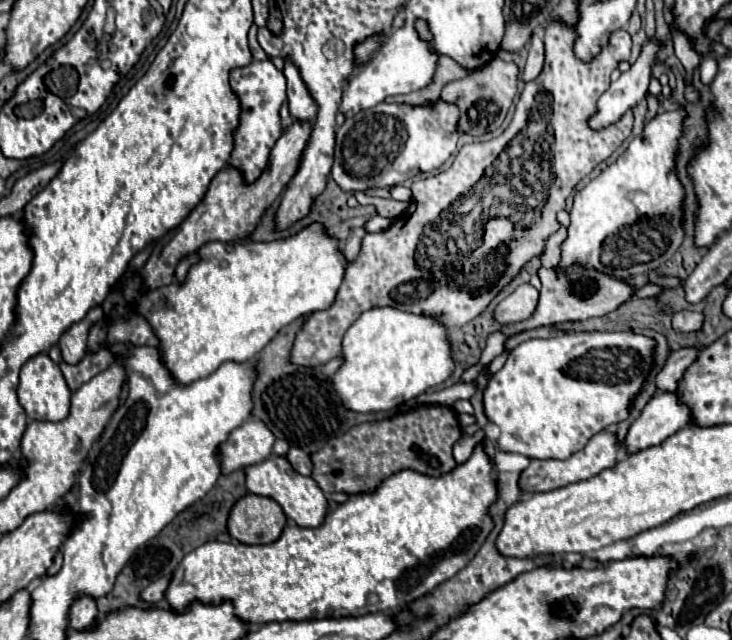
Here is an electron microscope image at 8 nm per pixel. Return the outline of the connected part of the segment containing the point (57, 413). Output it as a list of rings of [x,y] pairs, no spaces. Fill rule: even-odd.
[[[36,354],[30,358],[20,370],[20,384],[18,384],[18,398],[22,408],[26,410],[30,420],[48,420],[60,422],[66,418],[70,410],[70,388],[58,368],[56,362],[48,358],[48,354]]]

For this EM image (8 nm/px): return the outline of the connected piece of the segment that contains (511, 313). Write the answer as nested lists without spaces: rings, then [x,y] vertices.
[[[532,284],[518,286],[506,300],[502,300],[496,308],[496,320],[502,324],[522,322],[522,318],[530,318],[534,314],[534,306],[538,306],[538,290]]]

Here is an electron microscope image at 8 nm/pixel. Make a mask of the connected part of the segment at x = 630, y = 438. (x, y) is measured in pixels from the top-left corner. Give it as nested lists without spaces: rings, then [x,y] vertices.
[[[678,392],[656,394],[646,404],[636,422],[630,426],[624,444],[628,446],[630,452],[638,452],[660,444],[676,430],[688,428],[690,424],[692,424],[690,406],[686,406],[678,398]]]

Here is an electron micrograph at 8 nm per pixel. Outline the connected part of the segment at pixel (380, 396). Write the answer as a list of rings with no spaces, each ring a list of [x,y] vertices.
[[[392,306],[366,310],[344,334],[342,356],[346,362],[332,378],[334,390],[354,412],[392,410],[450,378],[454,358],[446,334],[442,318],[410,314]]]

